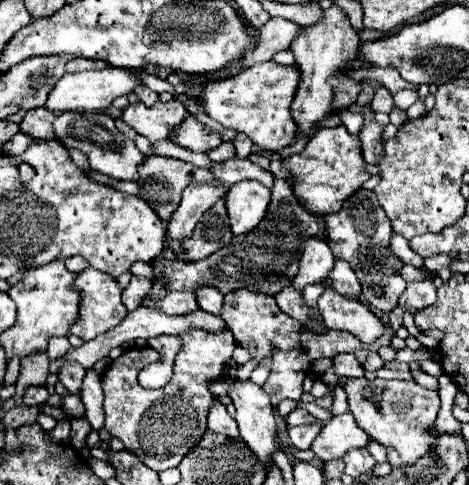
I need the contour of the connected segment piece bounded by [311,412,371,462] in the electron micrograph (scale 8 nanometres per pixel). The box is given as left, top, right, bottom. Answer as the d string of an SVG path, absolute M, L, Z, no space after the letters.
M345 412L333 416L323 428L321 434L315 438L311 450L323 462L343 458L343 454L351 448L365 448L369 444L369 436L357 428L353 414Z

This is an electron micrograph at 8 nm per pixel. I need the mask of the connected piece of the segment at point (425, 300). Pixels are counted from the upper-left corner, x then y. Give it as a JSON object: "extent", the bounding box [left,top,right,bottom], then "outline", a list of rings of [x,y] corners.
{"extent":[397,280,437,314],"outline":[[[421,280],[421,282],[411,282],[405,292],[399,296],[399,304],[397,310],[399,314],[405,312],[419,312],[431,304],[435,304],[437,300],[437,288],[433,286],[433,280]]]}

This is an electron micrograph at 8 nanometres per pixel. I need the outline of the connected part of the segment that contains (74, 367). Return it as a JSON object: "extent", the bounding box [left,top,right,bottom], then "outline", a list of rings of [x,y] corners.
{"extent":[57,362,85,394],"outline":[[[67,362],[67,364],[61,366],[57,376],[59,376],[59,382],[67,388],[69,394],[79,394],[81,382],[83,382],[83,376],[85,376],[85,368],[81,368],[81,364]]]}

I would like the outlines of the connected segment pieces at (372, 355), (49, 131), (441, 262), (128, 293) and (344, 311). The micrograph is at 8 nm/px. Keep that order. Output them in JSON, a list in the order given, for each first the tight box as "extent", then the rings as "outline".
[{"extent":[362,350,384,372],"outline":[[[368,350],[368,354],[362,366],[364,367],[366,371],[375,372],[381,366],[383,366],[383,364],[384,364],[384,361],[377,354],[377,352],[372,352]]]},{"extent":[19,108,55,140],"outline":[[[41,108],[41,110],[29,110],[21,124],[19,124],[23,134],[41,138],[41,140],[51,140],[55,138],[55,130],[53,130],[53,114],[49,114],[49,110]]]},{"extent":[423,256,451,282],"outline":[[[433,256],[433,258],[423,258],[423,268],[433,270],[439,274],[439,278],[443,282],[447,282],[451,278],[451,272],[447,270],[447,262],[451,262],[447,256]]]},{"extent":[123,276,151,312],"outline":[[[131,276],[131,284],[123,290],[123,306],[133,312],[135,308],[141,306],[147,290],[151,286],[151,280],[147,278],[137,278],[137,276]]]},{"extent":[317,290,385,344],"outline":[[[325,290],[317,308],[329,330],[345,330],[363,344],[375,342],[385,332],[383,322],[357,298],[345,298],[333,290]]]}]

